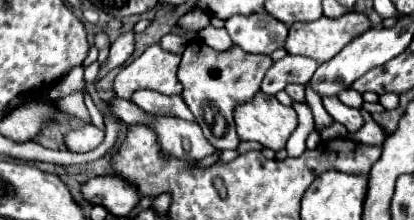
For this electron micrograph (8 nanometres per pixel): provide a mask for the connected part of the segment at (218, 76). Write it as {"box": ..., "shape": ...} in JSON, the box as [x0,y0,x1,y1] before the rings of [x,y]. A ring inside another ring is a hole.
{"box":[177,44,273,150],"shape":[[[187,44],[177,74],[179,82],[183,84],[181,96],[193,112],[195,122],[203,128],[205,138],[217,150],[235,150],[239,146],[241,140],[235,132],[233,108],[245,100],[251,100],[257,94],[269,64],[273,64],[269,56],[249,56],[247,52],[241,52],[241,48],[237,46],[233,46],[227,52],[215,52],[207,44]]]}

